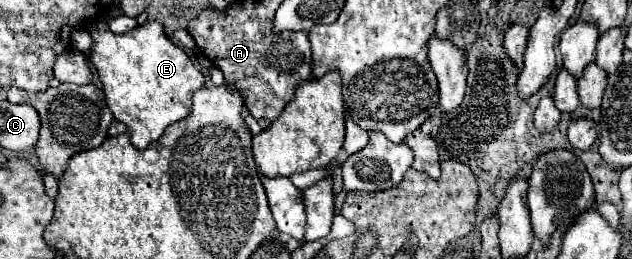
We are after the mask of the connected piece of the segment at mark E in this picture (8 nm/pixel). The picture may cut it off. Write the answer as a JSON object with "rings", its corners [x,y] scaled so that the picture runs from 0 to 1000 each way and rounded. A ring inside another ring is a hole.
{"rings":[[[233,81],[195,135],[172,120],[169,97],[150,97],[144,143],[147,181],[138,212],[163,320],[166,398],[182,459],[201,483],[207,552],[217,575],[229,575],[258,521],[261,490],[299,444],[302,359],[321,336],[324,297],[296,205],[261,135],[258,97]]]}

